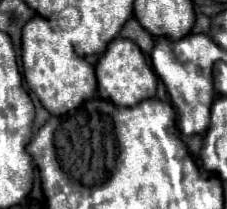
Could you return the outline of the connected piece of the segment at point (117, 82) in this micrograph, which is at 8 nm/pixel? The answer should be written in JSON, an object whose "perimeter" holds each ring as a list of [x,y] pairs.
{"perimeter":[[[116,38],[108,44],[106,52],[96,64],[96,78],[98,78],[98,94],[104,100],[110,100],[118,106],[134,106],[142,100],[156,96],[156,72],[146,62],[142,50],[128,38]]]}

